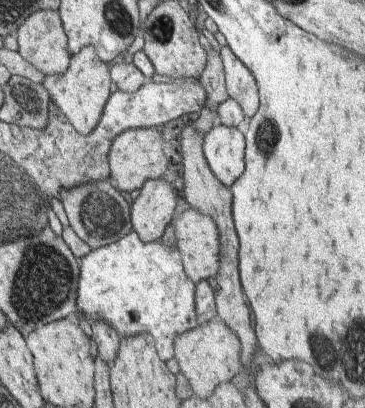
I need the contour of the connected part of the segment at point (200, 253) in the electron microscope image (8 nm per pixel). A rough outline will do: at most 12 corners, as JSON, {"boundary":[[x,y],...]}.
{"boundary":[[183,205],[172,222],[187,278],[216,278],[220,232]]}

